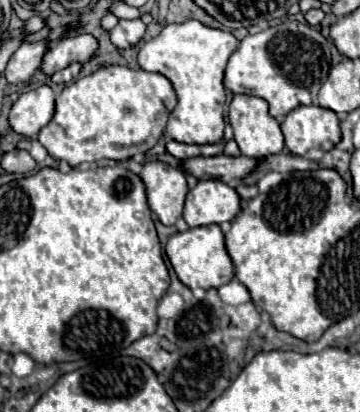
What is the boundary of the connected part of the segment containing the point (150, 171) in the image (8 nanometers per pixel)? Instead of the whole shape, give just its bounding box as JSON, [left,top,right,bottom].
[139,161,189,225]

